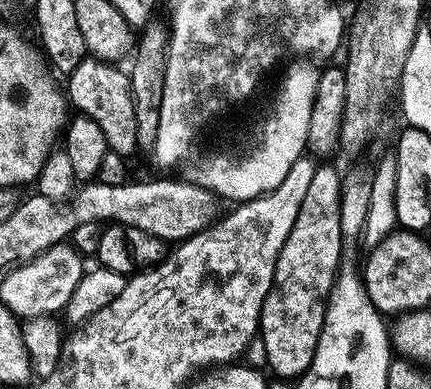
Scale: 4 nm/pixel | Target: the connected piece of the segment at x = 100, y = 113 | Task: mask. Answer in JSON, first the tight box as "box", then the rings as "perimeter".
{"box":[65,55,137,154],"perimeter":[[[90,55],[84,61],[77,63],[77,67],[66,78],[65,96],[72,106],[75,105],[82,116],[93,119],[93,123],[97,123],[101,127],[101,131],[105,131],[105,139],[107,140],[108,150],[130,154],[130,149],[136,148],[135,139],[137,137],[137,119],[133,115],[133,99],[131,98],[131,78],[126,72],[119,70],[118,64],[110,61],[98,61],[97,58]]]}

